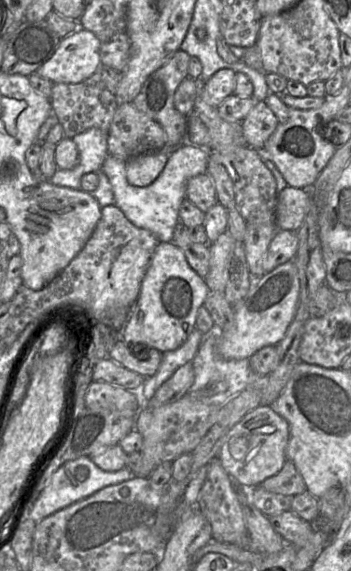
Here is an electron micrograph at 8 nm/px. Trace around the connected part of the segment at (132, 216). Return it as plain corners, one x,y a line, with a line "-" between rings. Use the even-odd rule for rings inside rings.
184,143
172,149
168,161
153,183
145,187
129,184
126,178
127,160
107,155
101,172
103,172
113,189
115,205
124,213
126,218
135,226
150,231
159,242
172,242
177,224
179,209
186,199
186,186
190,178
207,172
209,149

